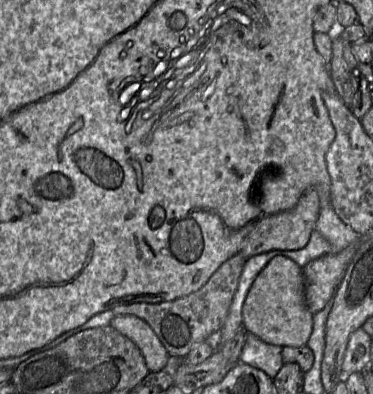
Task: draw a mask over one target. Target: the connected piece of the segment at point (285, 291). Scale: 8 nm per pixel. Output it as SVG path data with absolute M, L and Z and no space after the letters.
M285 256L273 257L252 283L242 308L242 327L265 343L281 347L306 346L313 315L304 298L303 268Z

